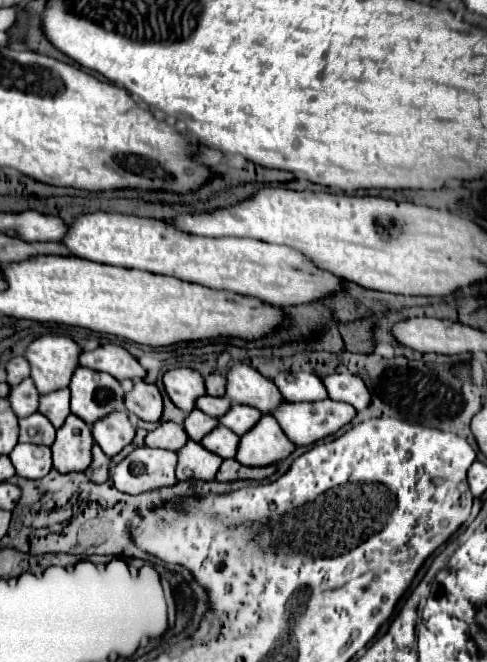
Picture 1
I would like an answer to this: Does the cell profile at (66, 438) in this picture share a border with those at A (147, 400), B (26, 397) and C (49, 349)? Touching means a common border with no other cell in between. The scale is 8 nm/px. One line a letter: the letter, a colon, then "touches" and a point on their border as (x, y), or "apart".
A: apart
B: apart
C: apart

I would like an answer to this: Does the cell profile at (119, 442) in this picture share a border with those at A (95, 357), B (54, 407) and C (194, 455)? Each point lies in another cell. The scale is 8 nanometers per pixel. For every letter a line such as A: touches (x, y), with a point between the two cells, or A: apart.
A: apart
B: apart
C: apart

